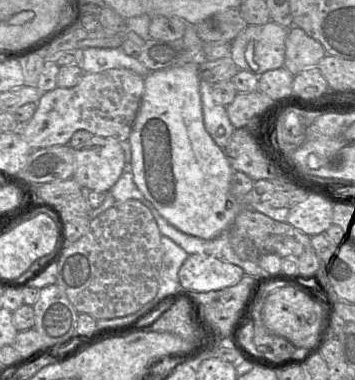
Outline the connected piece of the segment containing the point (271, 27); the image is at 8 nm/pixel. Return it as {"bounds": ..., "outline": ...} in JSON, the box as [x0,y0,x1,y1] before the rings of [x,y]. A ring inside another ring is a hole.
{"bounds":[230,20,287,76],"outline":[[[270,20],[260,25],[247,25],[231,42],[230,57],[240,70],[257,76],[272,69],[284,67],[287,28]]]}

